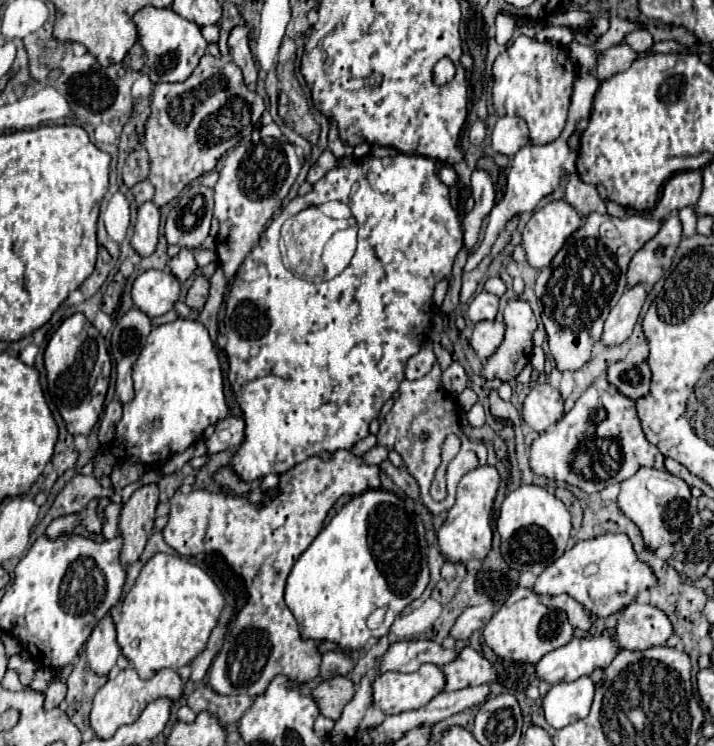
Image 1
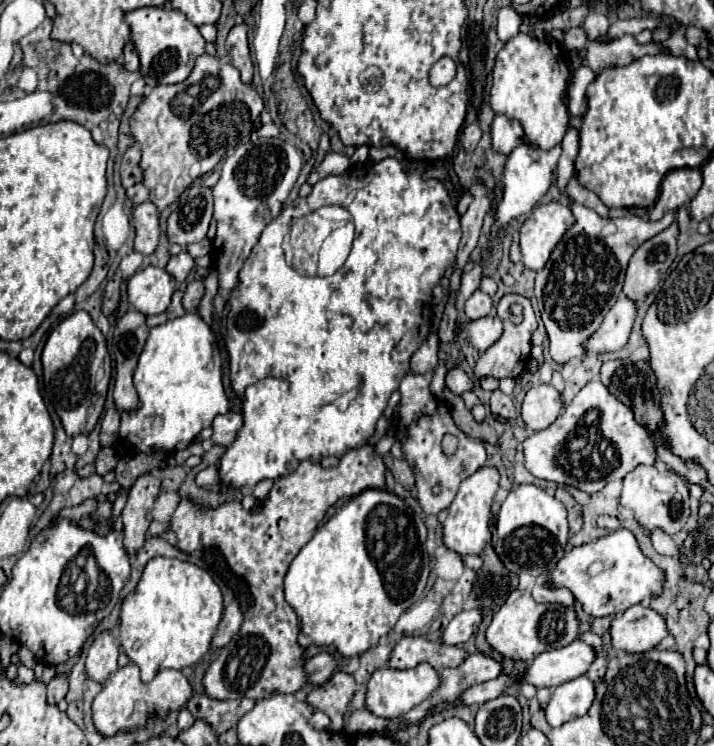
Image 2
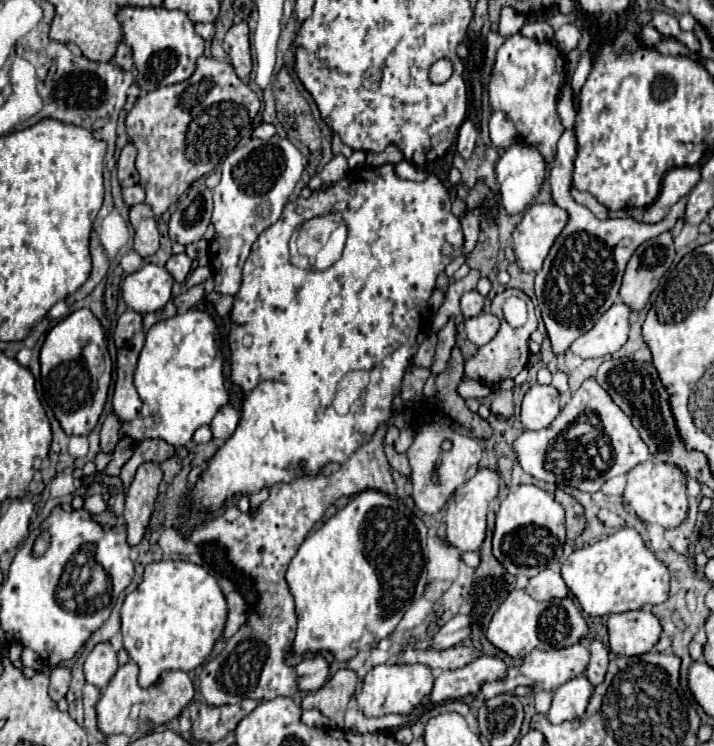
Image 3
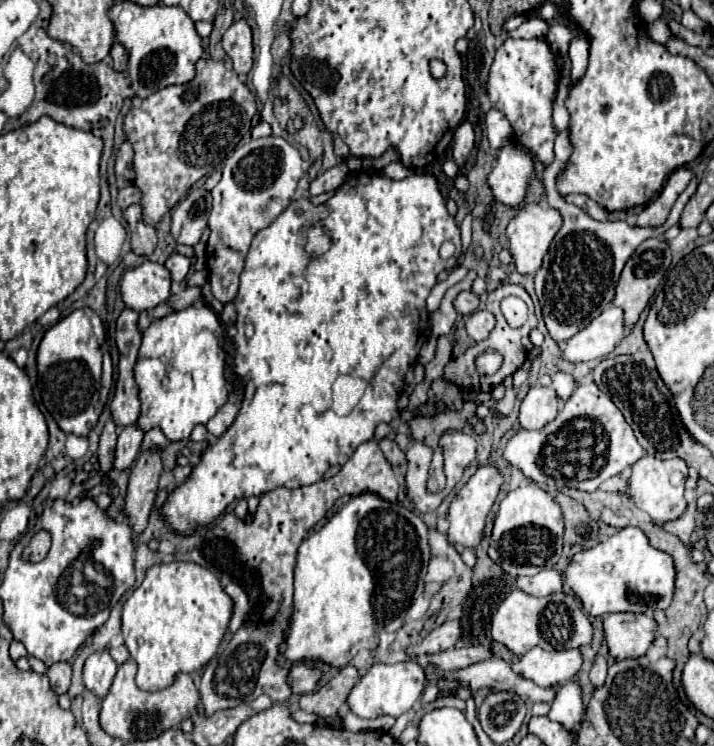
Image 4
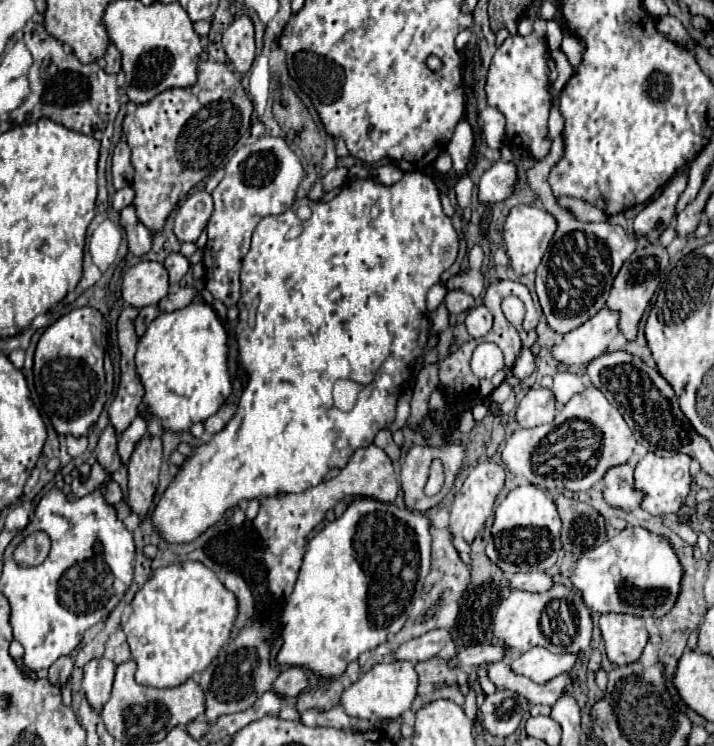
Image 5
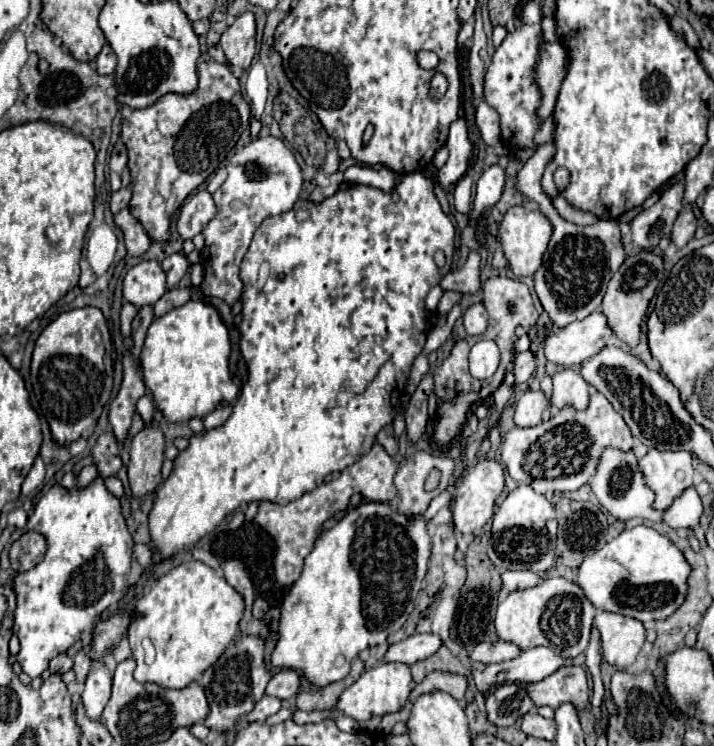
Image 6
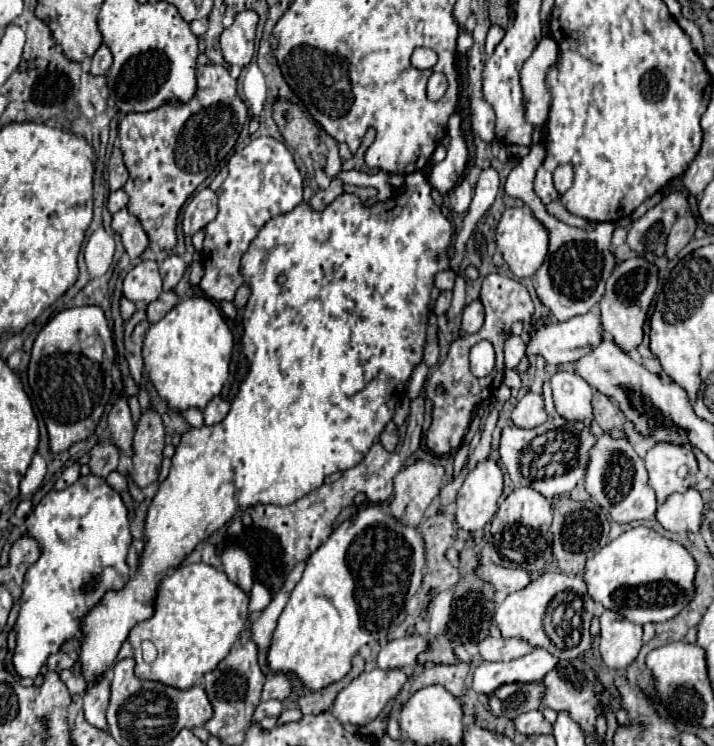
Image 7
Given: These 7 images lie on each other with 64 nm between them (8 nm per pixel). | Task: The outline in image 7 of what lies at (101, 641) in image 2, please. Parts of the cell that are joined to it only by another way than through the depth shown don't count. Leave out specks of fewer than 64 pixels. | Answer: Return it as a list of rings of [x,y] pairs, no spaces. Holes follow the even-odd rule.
[[[100,678],[96,682],[92,682],[84,694],[84,716],[86,722],[92,724],[98,730],[106,730],[106,708],[108,708],[108,700],[110,700],[110,682],[108,678]]]

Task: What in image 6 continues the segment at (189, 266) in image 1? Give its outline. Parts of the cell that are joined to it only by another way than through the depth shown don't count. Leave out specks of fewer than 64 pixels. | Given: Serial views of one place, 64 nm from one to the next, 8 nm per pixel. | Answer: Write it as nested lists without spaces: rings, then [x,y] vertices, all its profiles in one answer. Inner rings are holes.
[[[170,254],[170,256],[166,256],[164,258],[164,262],[162,262],[162,270],[166,272],[166,276],[168,276],[168,290],[170,288],[174,288],[178,282],[180,282],[180,278],[186,274],[186,270],[188,270],[188,260],[186,260],[186,256],[184,254]]]

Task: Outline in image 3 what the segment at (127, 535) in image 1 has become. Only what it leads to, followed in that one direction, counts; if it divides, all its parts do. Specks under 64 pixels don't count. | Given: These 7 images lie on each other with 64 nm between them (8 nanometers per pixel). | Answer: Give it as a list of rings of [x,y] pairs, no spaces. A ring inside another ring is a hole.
[[[142,462],[136,476],[126,492],[124,520],[128,528],[128,544],[140,544],[144,532],[150,524],[150,514],[158,496],[158,484],[162,480],[162,470],[158,462]]]

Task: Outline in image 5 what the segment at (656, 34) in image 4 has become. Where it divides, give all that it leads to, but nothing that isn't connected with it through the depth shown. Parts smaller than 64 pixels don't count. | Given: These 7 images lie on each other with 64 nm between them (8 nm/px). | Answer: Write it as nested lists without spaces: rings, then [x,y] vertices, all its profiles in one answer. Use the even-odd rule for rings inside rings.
[[[662,16],[660,22],[658,22],[658,30],[664,32],[670,40],[674,40],[674,42],[678,42],[678,44],[686,44],[686,46],[690,46],[690,48],[696,46],[696,42],[692,40],[692,36],[690,36],[688,30],[684,28],[684,24],[682,24],[678,18],[674,18],[674,16]]]

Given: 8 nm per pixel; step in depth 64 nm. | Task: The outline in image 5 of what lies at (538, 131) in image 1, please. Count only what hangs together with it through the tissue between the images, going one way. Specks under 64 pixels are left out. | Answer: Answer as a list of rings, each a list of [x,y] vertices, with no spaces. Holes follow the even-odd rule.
[[[535,30],[527,36],[508,36],[496,50],[494,60],[488,68],[486,76],[486,96],[488,104],[498,108],[506,118],[506,144],[526,148],[534,158],[544,156],[548,152],[548,140],[544,140],[546,124],[548,124],[548,46],[544,36]]]

